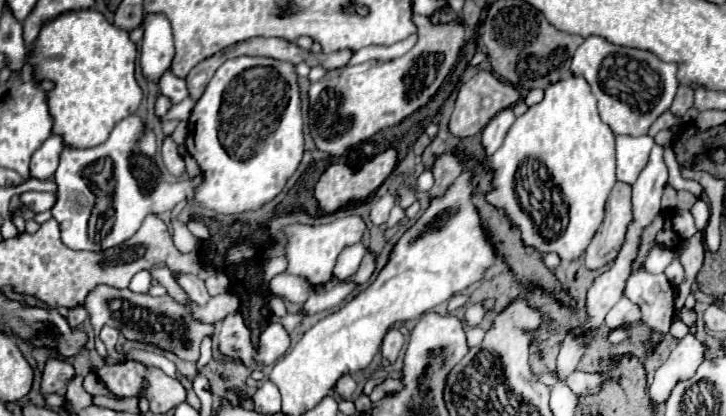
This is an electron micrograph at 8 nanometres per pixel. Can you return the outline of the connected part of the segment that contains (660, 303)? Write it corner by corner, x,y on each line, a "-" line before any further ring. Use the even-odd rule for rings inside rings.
640,268
626,280
624,296
640,308
642,326
652,330
644,340
644,356
648,360
652,358
654,348
668,334
674,320
674,286
664,274
648,274
644,268

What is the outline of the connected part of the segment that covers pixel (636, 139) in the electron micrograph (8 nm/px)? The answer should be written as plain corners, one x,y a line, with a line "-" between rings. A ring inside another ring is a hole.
616,136
616,176
620,182
636,182
638,174
648,164
652,146
652,136

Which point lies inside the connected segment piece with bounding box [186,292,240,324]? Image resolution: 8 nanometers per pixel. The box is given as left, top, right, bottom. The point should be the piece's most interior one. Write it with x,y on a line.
219,306

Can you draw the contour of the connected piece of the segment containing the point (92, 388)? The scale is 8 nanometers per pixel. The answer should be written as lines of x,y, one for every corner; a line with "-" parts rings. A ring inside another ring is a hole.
88,374
88,376
84,378
84,388
86,388
92,396
96,396
96,394
104,394
104,396
114,398
114,396
108,392
108,388
98,380
98,376
96,376
96,374

